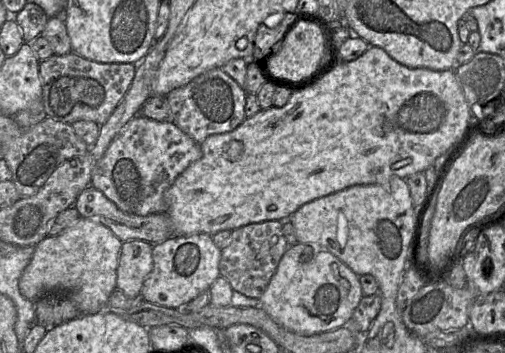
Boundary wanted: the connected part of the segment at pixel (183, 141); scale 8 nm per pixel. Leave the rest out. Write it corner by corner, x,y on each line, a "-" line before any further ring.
141,115
129,120
110,143
92,171
91,186
104,194
124,213
148,216
166,213
164,194
175,179
193,162
202,157
200,144
169,121
155,121

